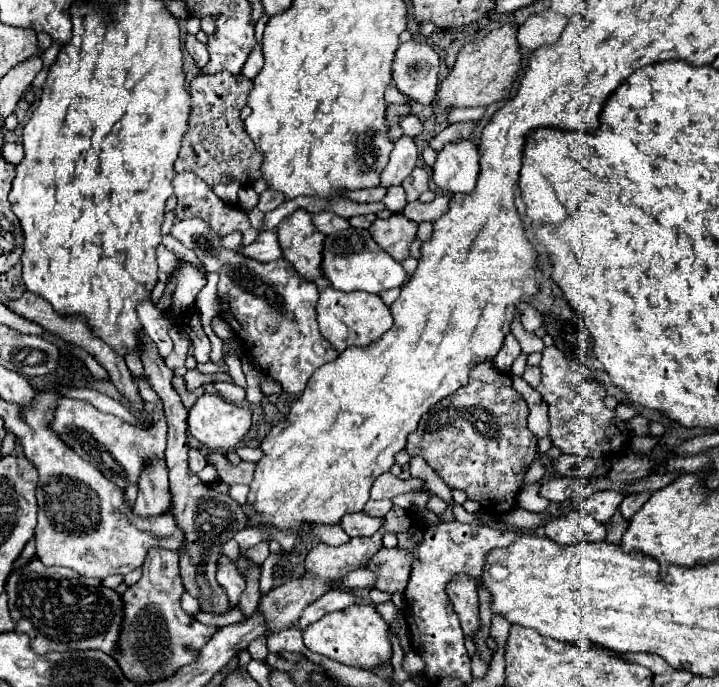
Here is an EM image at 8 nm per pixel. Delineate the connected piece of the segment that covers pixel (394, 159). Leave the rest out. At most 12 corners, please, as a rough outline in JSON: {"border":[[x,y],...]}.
{"border":[[410,136],[394,142],[382,186],[390,188],[416,166],[418,148]]}

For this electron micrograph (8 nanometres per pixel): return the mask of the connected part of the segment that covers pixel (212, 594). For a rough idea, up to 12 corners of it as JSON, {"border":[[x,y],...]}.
{"border":[[156,344],[140,360],[168,422],[180,576],[204,612],[224,612],[222,544],[248,526],[240,504],[188,470],[188,410]]}

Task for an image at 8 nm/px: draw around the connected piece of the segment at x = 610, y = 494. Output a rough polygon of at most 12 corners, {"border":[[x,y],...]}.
{"border":[[596,492],[586,510],[596,522],[606,524],[618,510],[624,494]]}

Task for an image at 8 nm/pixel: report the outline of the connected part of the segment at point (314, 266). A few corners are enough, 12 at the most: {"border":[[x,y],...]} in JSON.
{"border":[[296,210],[278,224],[282,258],[316,282],[326,236],[310,212]]}

